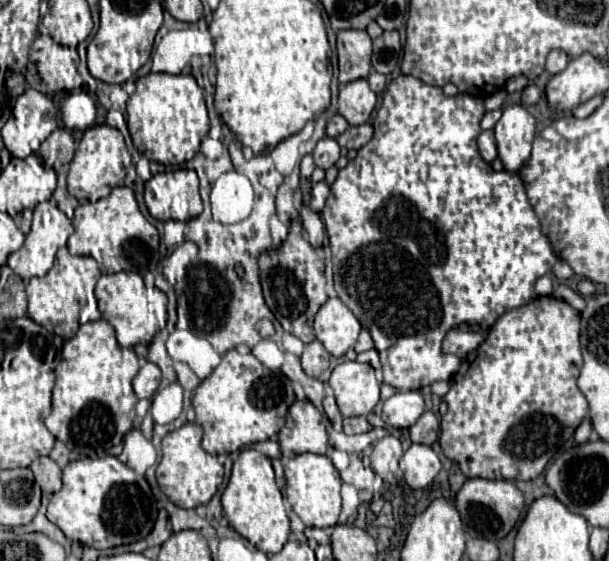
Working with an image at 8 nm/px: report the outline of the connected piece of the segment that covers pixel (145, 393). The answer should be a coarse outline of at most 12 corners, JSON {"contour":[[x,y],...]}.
{"contour":[[145,362],[133,378],[137,398],[151,398],[161,382],[161,370]]}

